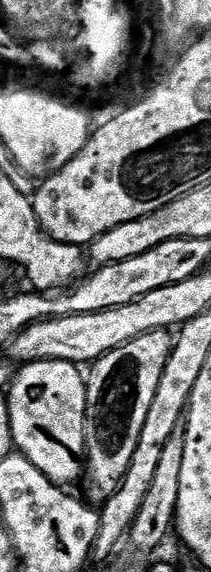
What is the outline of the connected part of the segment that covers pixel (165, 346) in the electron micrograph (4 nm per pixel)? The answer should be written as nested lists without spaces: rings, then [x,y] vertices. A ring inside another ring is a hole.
[[[154,330],[145,336],[137,336],[137,340],[129,340],[129,344],[121,344],[121,348],[113,348],[113,352],[101,356],[90,367],[91,374],[89,370],[86,379],[85,438],[88,457],[85,476],[89,480],[88,499],[92,503],[106,502],[123,481],[172,349],[172,335],[165,330]]]

